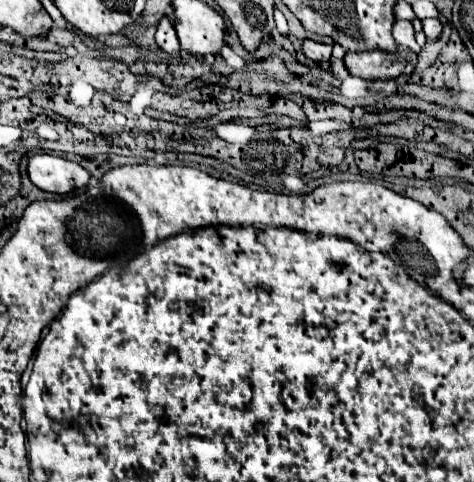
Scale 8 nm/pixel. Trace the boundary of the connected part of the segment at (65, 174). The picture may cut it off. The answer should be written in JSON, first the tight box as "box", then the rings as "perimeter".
{"box":[29,154,91,194],"perimeter":[[[37,154],[29,160],[31,182],[51,194],[69,194],[77,188],[91,186],[91,174],[77,162],[53,154]]]}

